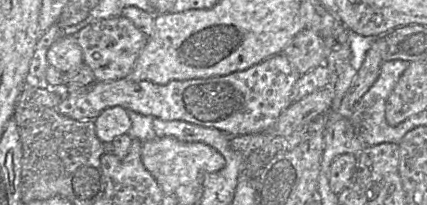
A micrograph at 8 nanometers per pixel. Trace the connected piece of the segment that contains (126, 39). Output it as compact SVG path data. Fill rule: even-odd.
M123 16L103 19L87 25L76 34L82 50L83 63L92 70L98 82L125 79L146 46L148 38Z

